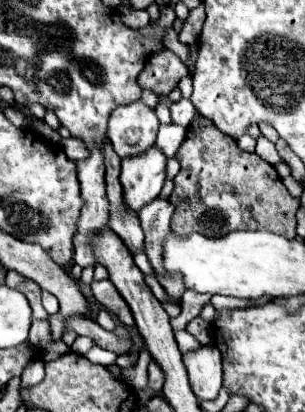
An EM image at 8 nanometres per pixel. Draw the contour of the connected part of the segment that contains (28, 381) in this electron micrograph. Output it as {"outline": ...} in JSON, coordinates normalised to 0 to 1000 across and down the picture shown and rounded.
{"outline":[[[105,876],[72,905],[66,944],[98,944],[98,939],[125,934],[138,920],[144,920],[144,881],[138,876]]]}

